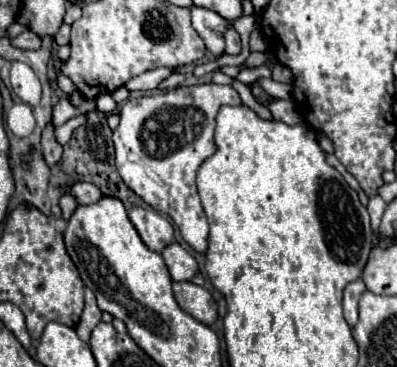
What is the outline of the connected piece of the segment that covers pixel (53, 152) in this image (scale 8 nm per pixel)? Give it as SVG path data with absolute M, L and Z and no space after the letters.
M49 121L49 125L43 129L43 135L41 135L41 145L43 145L43 157L47 161L49 167L53 167L61 155L63 155L63 147L57 143L55 139L55 127L53 123Z

